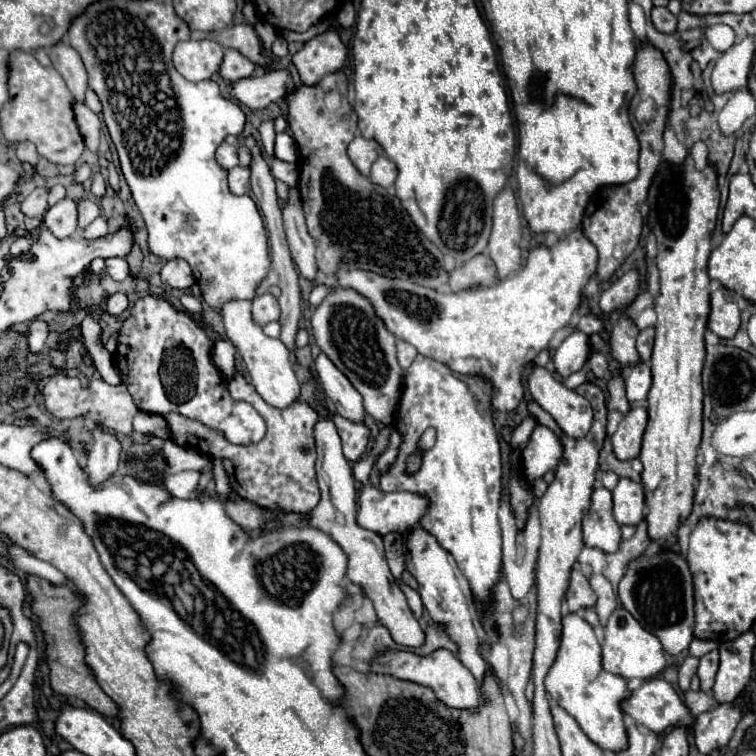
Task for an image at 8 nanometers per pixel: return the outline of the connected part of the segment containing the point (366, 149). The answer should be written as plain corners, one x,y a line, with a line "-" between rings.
355,136
353,142
349,144
349,158
363,176
369,176
371,164
377,160
379,154
381,148
375,140
365,140
363,136

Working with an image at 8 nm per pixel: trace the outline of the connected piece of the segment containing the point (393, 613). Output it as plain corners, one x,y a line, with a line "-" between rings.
317,404
317,412
321,414
321,420
315,426
315,440
317,440
317,478
319,478
319,488
321,488
321,502
317,504
315,510
309,514
311,526
327,532
349,556
349,566
347,566
347,578
355,584
359,584
367,596
375,604
375,612
379,618
379,624
383,624
391,638
407,648
419,648
425,644
425,630
419,626
417,618
413,616
405,594
401,588
395,584
395,578
387,566
385,560
385,548
383,540
379,534
361,528
355,522
357,516
357,506
355,506
355,480
351,472
351,464
343,456
341,450
341,438
335,430
335,424
327,418
327,408
323,404

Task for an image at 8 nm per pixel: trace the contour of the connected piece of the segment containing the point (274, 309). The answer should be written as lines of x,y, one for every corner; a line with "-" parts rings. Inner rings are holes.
265,292
265,294
261,294
261,296
257,296
253,300
253,318
255,318
257,324
265,326
267,322
279,320
279,314
281,314
279,302
277,302
277,298
273,294

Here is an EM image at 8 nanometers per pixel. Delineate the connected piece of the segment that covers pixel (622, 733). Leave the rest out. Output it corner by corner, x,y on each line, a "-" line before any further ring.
569,614
563,618
563,636
561,646
555,658
555,664
551,666
545,688
551,696
551,700
567,710
581,730
587,734
591,742
595,742
603,750
621,752
627,750
627,730
623,724
623,708
621,702
631,694
627,688
627,682
621,676
609,674
601,666
601,644
593,632
593,628
579,616

